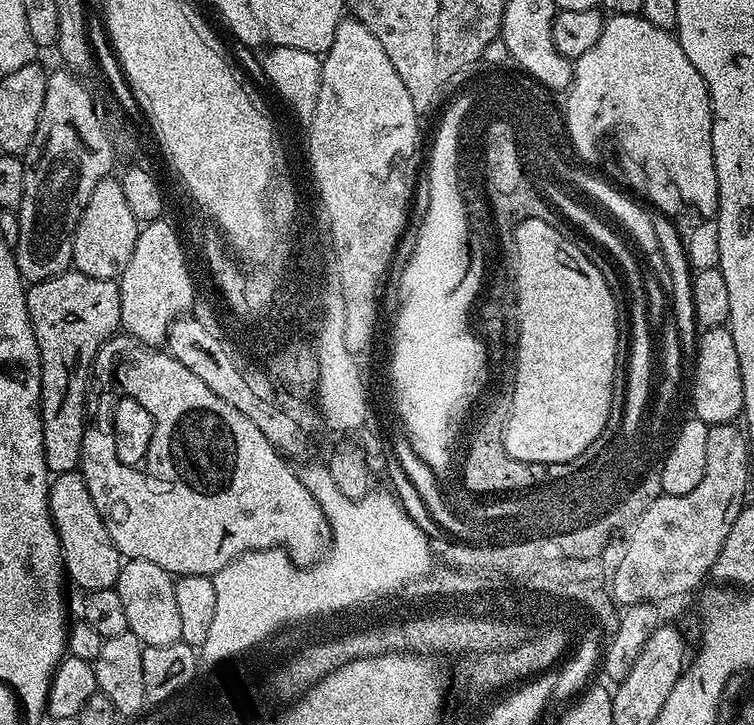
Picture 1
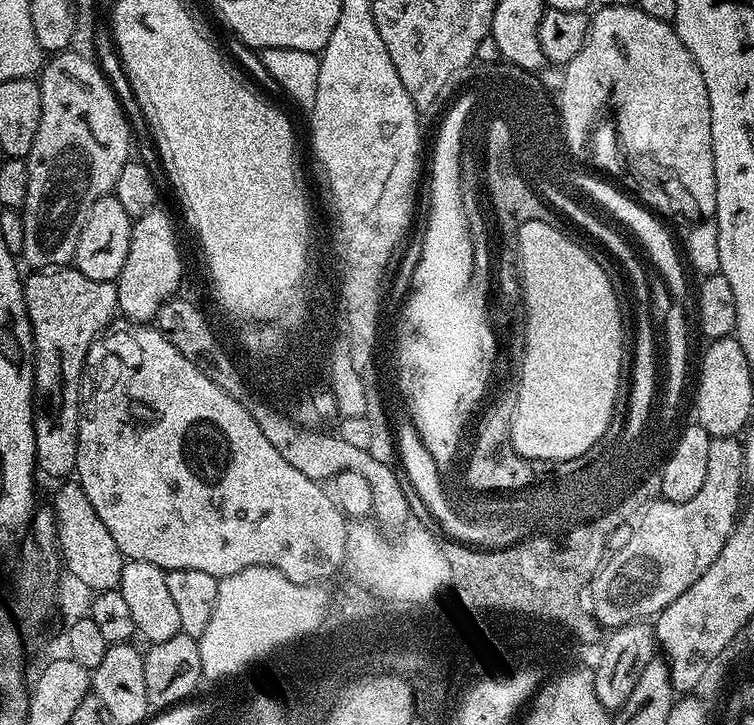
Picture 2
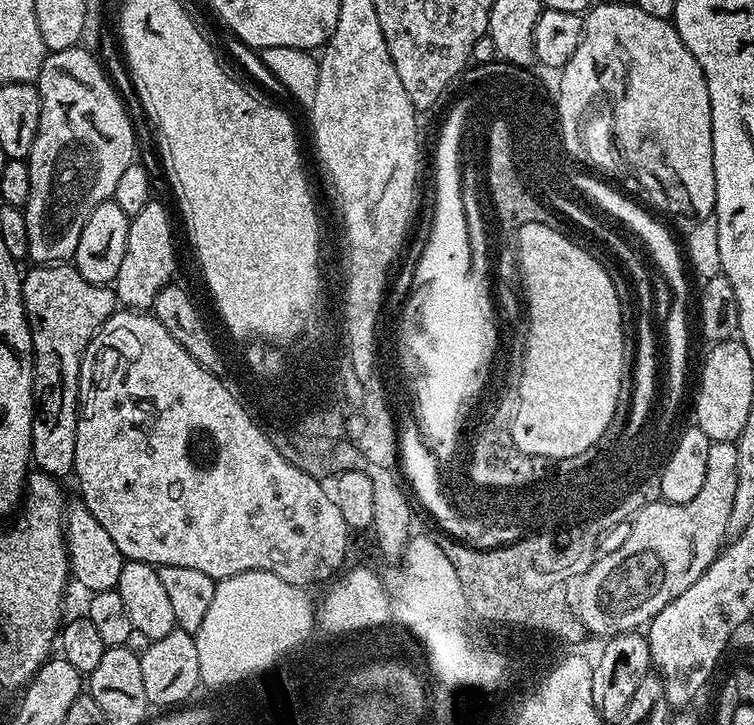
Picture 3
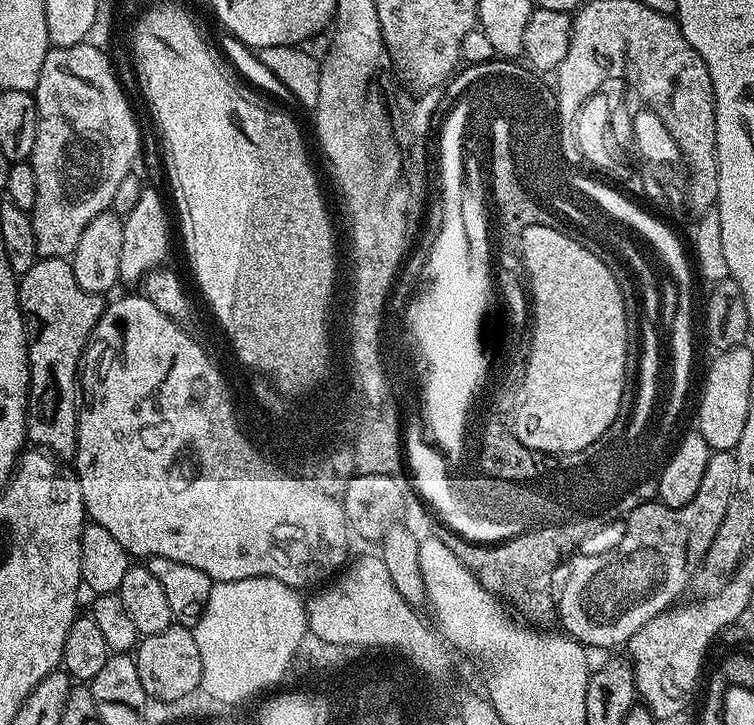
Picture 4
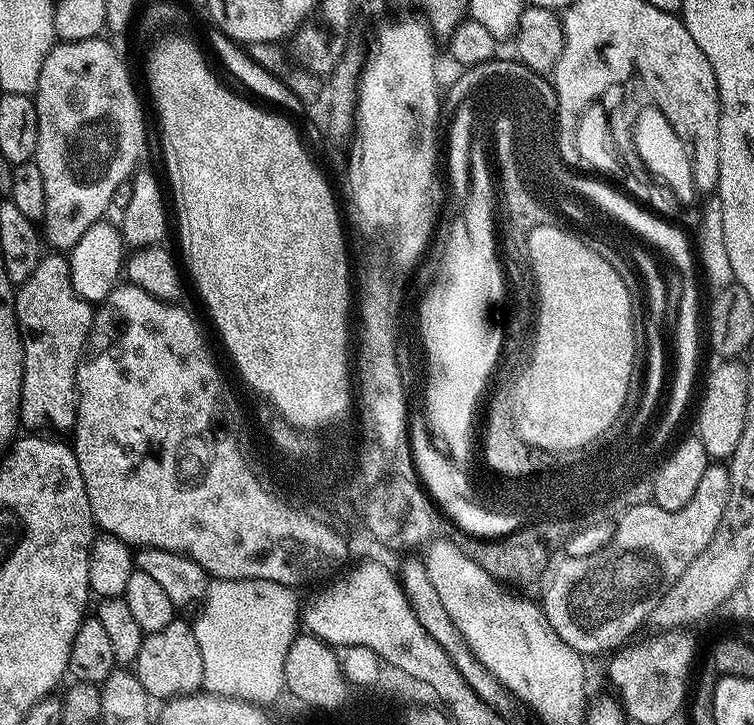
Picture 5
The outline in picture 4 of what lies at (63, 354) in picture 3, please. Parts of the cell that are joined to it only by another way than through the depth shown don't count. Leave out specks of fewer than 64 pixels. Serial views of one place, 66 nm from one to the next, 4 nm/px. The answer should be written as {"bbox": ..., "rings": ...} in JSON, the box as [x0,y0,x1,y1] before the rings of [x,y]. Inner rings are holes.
{"bbox":[18,258,106,462],"rings":[[[41,258],[26,270],[24,276],[19,277],[18,291],[20,293],[20,313],[24,316],[24,330],[28,333],[28,427],[26,429],[26,440],[29,445],[43,450],[56,457],[61,462],[68,462],[76,455],[76,422],[78,419],[78,377],[80,375],[80,365],[84,359],[84,349],[88,346],[88,340],[92,336],[94,326],[100,320],[100,315],[104,313],[106,300],[103,295],[95,292],[82,290],[78,286],[78,278],[74,278],[74,270],[71,263],[65,258]]]}

